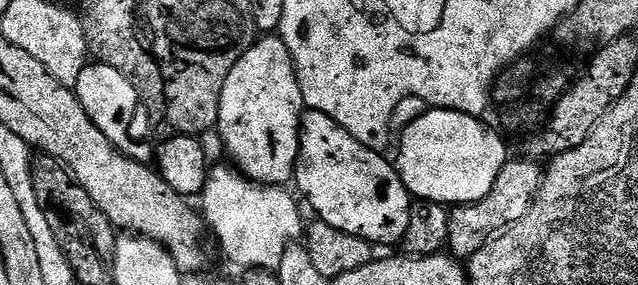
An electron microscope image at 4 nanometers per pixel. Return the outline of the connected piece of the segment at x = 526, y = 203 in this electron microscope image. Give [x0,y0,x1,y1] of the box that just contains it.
[447,158,545,261]

